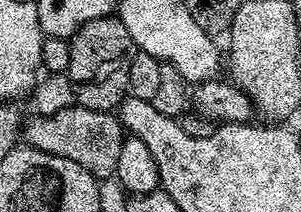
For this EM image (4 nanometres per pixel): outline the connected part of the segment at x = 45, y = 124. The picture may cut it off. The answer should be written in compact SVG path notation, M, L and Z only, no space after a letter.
M77 104L69 106L64 112L56 112L47 118L34 116L24 126L24 142L27 146L35 146L40 152L48 152L52 156L64 156L68 160L76 160L80 168L88 168L99 180L113 179L118 173L120 164L120 148L124 137L124 127L113 113L104 110L89 110Z

